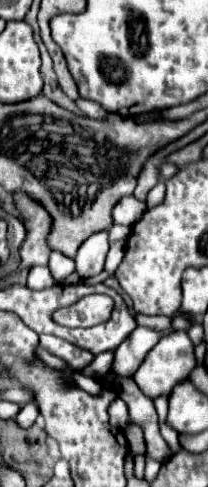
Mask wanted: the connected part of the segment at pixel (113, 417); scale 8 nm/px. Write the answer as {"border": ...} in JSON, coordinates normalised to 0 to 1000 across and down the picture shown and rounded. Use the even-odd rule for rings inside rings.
{"border":[[[558,817],[529,838],[519,838],[519,850],[529,850],[529,871],[558,875],[558,879],[606,879],[615,875],[615,862],[625,862],[625,850],[615,850],[615,838],[606,838],[606,825]]]}

